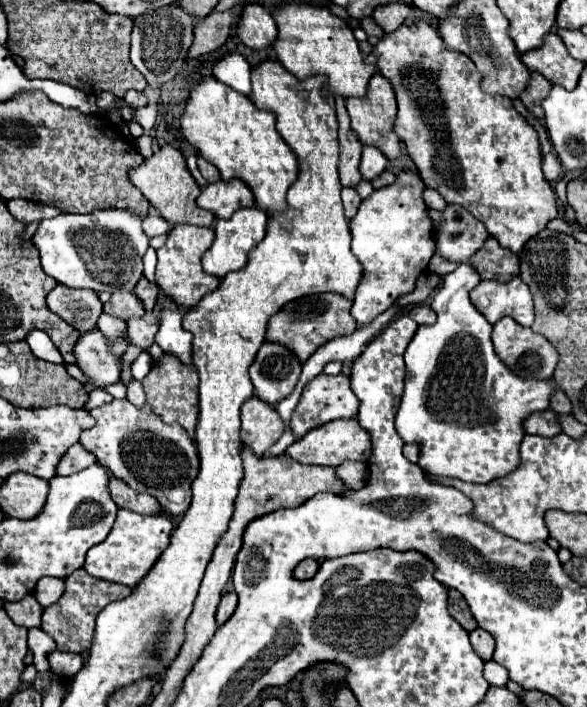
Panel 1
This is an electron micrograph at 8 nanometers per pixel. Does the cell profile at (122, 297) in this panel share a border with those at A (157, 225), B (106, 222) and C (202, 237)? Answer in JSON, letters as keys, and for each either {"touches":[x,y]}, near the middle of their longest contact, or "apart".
{"A":"apart","B":{"touches":[123,289]},"C":"apart"}

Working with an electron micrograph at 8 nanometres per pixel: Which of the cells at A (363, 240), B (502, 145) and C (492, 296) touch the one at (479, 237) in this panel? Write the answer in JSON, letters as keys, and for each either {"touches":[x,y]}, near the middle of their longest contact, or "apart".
{"A":{"touches":[433,238]},"B":{"touches":[473,215]},"C":"apart"}

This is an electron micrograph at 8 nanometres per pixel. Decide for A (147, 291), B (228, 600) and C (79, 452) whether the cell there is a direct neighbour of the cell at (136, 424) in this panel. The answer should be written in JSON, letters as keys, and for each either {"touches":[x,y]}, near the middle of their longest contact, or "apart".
{"A":"apart","B":"apart","C":{"touches":[89,450]}}

